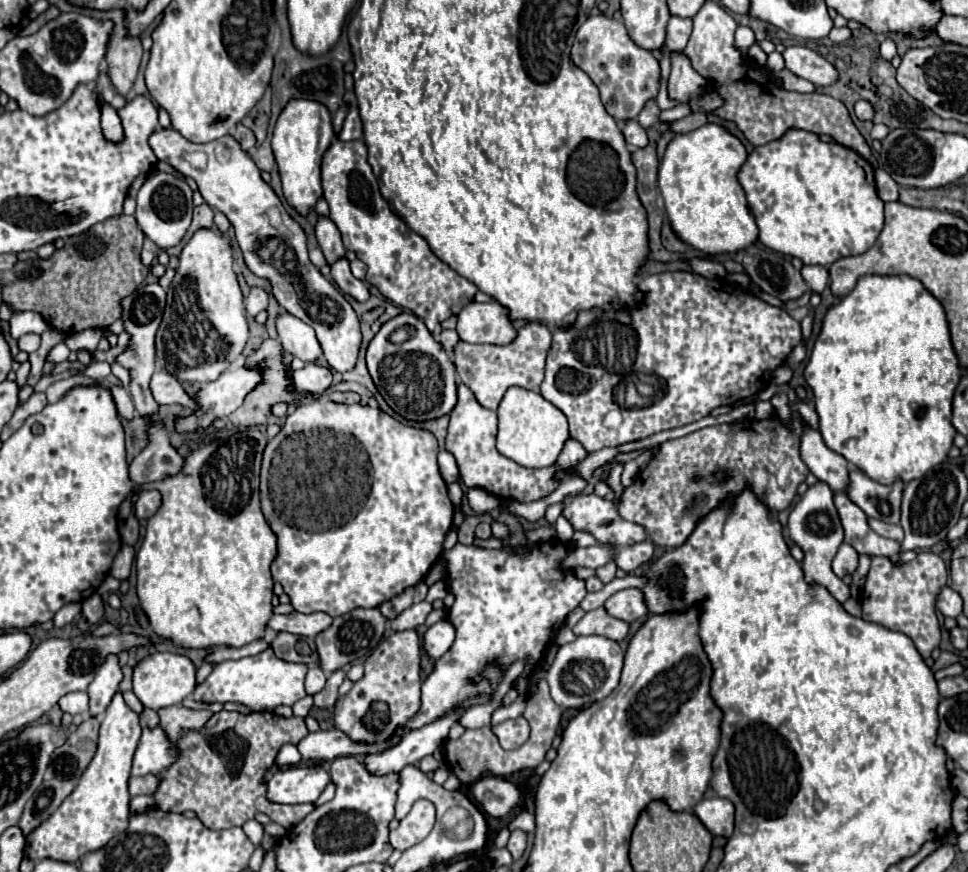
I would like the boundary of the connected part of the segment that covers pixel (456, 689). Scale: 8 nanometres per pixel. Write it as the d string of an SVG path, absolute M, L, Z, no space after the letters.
M562 541L542 543L534 549L534 553L524 555L514 555L514 549L494 551L470 545L454 545L448 549L444 559L450 577L450 591L456 597L454 605L450 607L448 621L452 621L456 627L456 641L450 651L436 661L434 671L422 683L422 703L414 713L414 719L410 719L406 727L398 727L398 731L394 731L394 735L382 743L354 743L338 729L308 733L298 743L300 755L312 761L332 761L346 755L382 753L390 747L396 747L408 731L432 723L456 705L472 707L476 703L486 703L494 693L490 685L486 681L480 681L478 685L472 683L472 679L478 675L478 669L482 669L480 665L486 665L494 659L510 665L520 657L530 657L530 663L542 661L558 627L586 595L584 581L572 571L558 567L568 551L568 545Z

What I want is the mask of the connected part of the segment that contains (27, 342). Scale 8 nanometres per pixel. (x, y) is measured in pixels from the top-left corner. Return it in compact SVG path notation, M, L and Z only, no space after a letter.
M34 333L22 335L22 337L18 339L18 347L20 347L20 351L24 351L24 353L36 351L36 349L40 347L40 335L34 335Z

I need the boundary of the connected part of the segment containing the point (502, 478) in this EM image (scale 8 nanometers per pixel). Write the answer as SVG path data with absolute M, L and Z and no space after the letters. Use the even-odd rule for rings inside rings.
M458 383L458 403L450 413L446 449L456 457L460 477L462 477L466 487L480 487L480 489L484 489L492 495L498 495L500 499L516 499L516 501L528 503L528 501L534 501L534 499L540 499L540 497L548 495L550 491L554 491L558 487L558 483L552 479L556 469L560 469L560 467L570 469L580 459L586 457L584 447L578 441L568 439L568 443L564 445L558 461L552 467L546 467L546 469L522 467L522 465L514 463L512 459L502 457L496 451L496 445L494 445L496 443L496 425L498 425L496 413L490 411L490 409L484 409L476 401L472 391L464 383Z

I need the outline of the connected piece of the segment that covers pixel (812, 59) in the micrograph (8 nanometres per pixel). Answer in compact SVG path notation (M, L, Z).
M786 47L782 53L786 61L786 69L790 69L794 75L808 79L810 83L818 85L830 85L838 79L838 73L832 63L828 63L822 55L808 47Z

